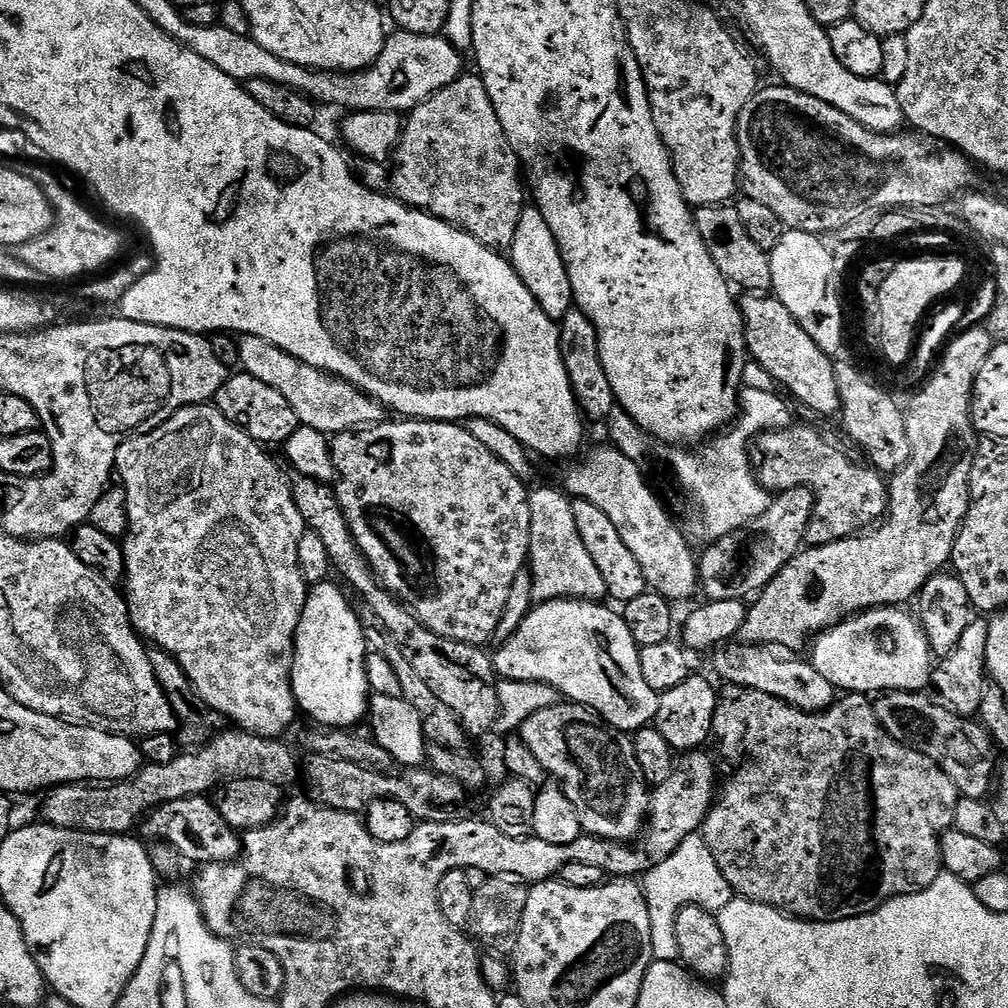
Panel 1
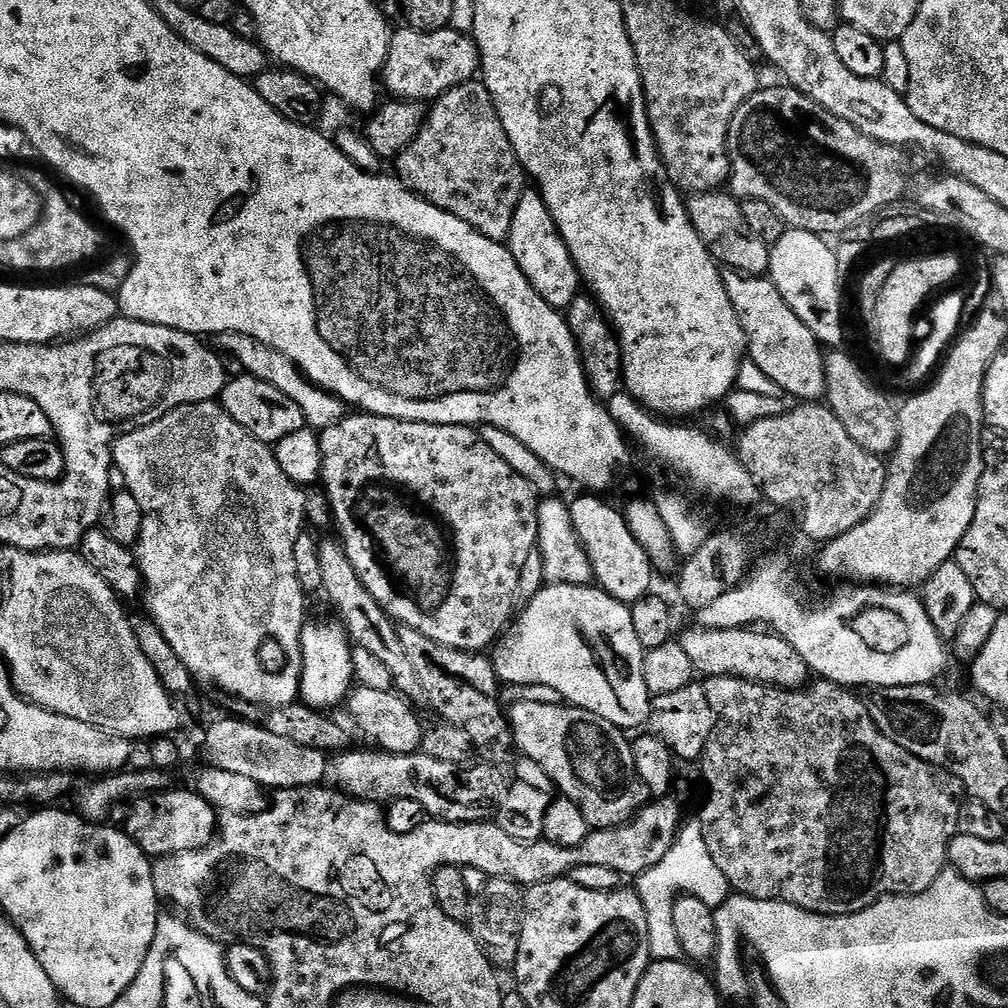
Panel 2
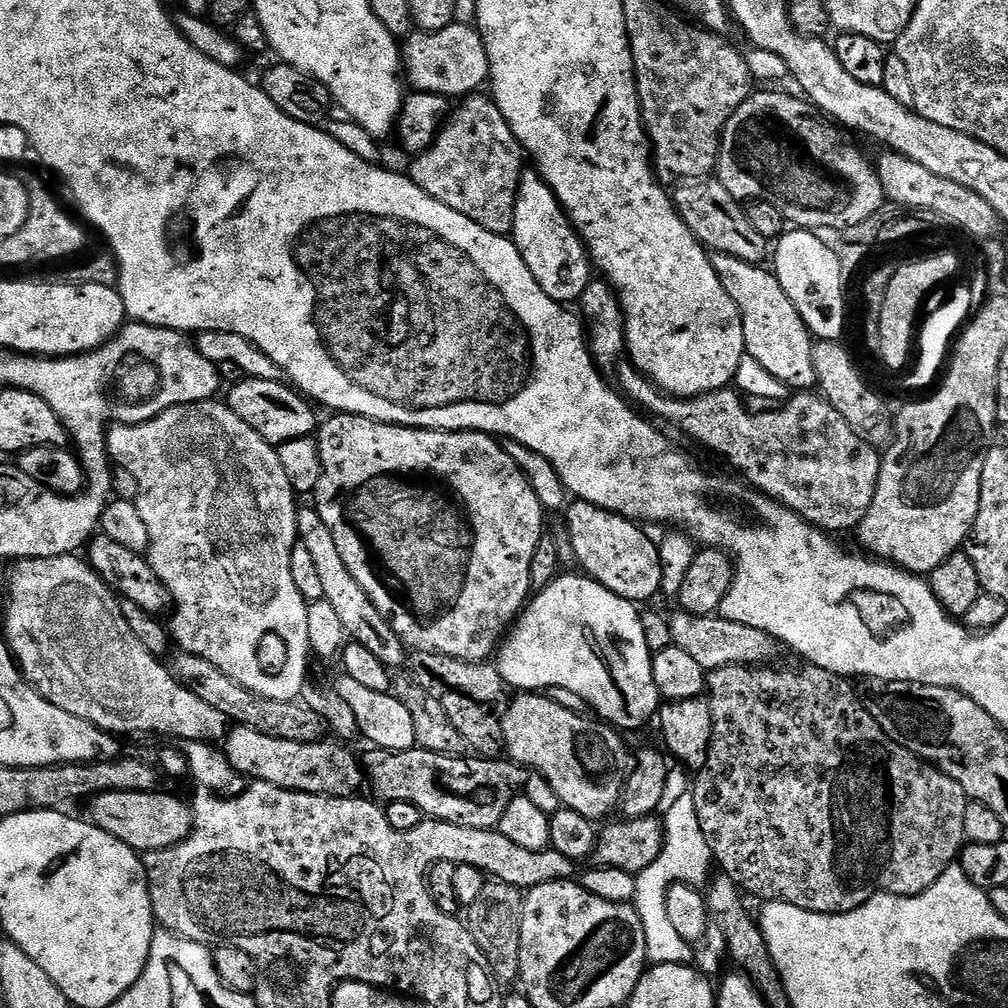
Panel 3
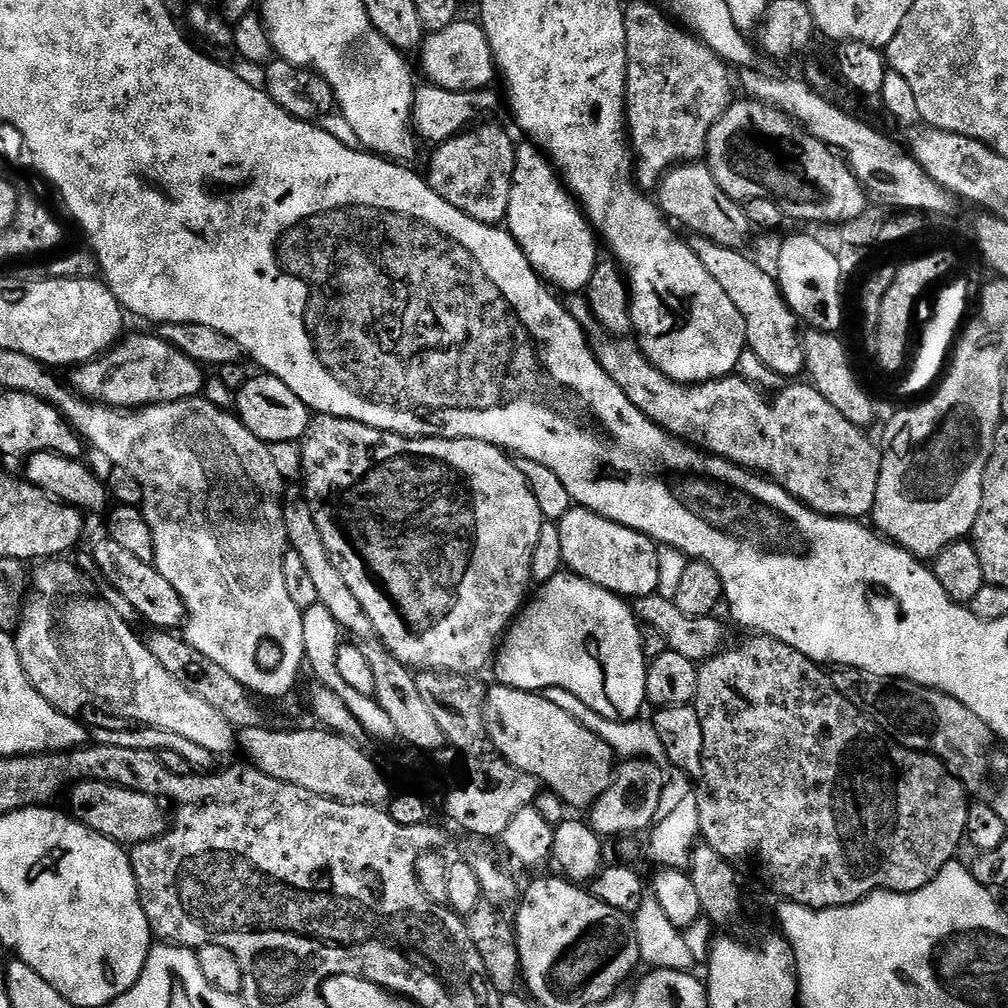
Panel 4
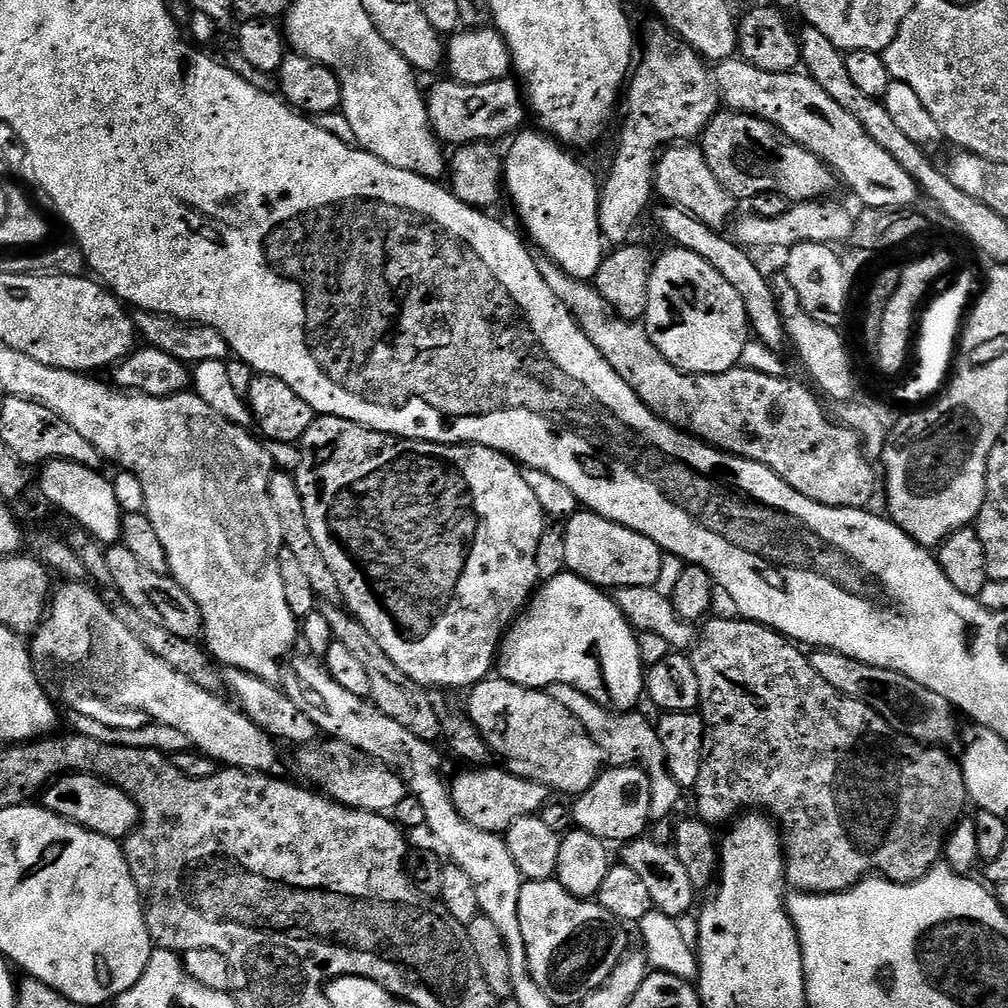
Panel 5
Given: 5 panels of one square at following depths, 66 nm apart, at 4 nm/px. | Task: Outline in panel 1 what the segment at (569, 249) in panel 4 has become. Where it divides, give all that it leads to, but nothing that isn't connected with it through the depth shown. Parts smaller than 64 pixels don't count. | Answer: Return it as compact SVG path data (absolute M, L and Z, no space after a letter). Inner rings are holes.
M534 206L525 207L522 218L518 218L518 234L514 234L510 259L518 278L526 282L526 290L534 294L538 306L546 310L550 319L559 322L574 306L570 274L566 274L566 262L562 258L562 250L558 250L554 230L546 226L546 218L542 218L542 214Z

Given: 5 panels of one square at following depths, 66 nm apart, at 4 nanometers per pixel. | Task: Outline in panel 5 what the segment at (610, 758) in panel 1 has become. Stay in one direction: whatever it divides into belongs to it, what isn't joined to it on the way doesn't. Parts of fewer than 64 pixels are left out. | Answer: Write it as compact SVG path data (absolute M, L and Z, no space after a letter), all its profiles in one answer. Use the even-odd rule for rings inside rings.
M489 678L481 680L467 693L468 709L466 715L472 725L482 734L489 749L501 756L509 772L527 780L545 784L553 793L565 792L569 798L590 790L605 767L605 754L584 731L582 723L565 706L548 696L547 691L539 688L518 686L509 680Z

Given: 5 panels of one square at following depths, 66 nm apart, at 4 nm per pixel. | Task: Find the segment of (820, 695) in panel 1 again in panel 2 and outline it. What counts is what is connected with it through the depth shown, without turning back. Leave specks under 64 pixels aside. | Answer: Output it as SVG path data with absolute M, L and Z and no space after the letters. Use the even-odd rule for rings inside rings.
M699 626L691 627L686 629L681 636L679 633L678 643L682 646L682 650L686 650L693 669L699 675L701 672L704 678L737 676L739 680L753 680L759 684L772 684L776 688L802 688L809 683L810 669L806 658L802 658L802 654L798 654L798 650L794 650L794 646L790 646L790 642L786 642L771 630L757 630L752 626L727 628L726 630L714 630L713 628L701 628Z

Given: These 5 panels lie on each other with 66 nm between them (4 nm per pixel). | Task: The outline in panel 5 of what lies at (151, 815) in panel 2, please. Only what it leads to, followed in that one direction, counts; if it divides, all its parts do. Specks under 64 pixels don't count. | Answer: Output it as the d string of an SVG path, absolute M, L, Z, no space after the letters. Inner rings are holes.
M73 772L53 780L42 793L42 804L54 814L117 842L125 840L140 822L140 807L130 794L109 780L99 780L85 772Z

